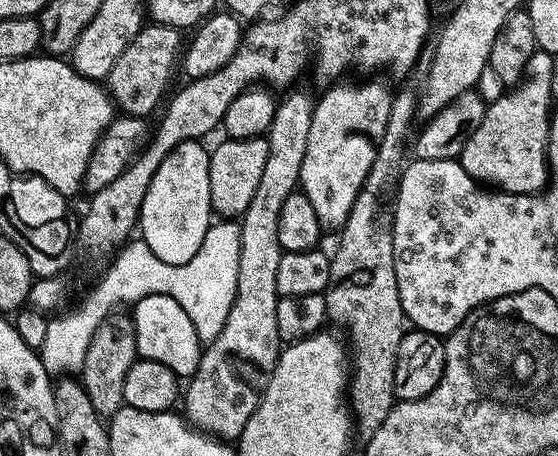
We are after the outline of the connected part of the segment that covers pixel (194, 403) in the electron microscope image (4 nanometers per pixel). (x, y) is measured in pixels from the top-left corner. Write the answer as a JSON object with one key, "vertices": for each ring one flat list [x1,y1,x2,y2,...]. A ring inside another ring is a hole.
{"vertices":[[290,94,274,107,272,124,264,135,268,144,268,160,264,164,264,173,260,175,256,196,252,196,252,201,248,203,248,208,240,219,240,268,234,303,220,336,203,349,198,371,189,379,187,386,190,387,187,390,185,387,184,390,185,417,189,425,218,440,237,440,244,432,244,424,248,424,252,412,256,412,262,393,268,388,270,377,278,363,280,339,276,328,276,304,280,295,276,288,276,271,284,253,278,235,280,208,284,206,284,200,288,200,288,196,295,193,300,186,300,168,304,164,304,152,308,152,308,132,312,129,314,103,315,99,306,94]]}

